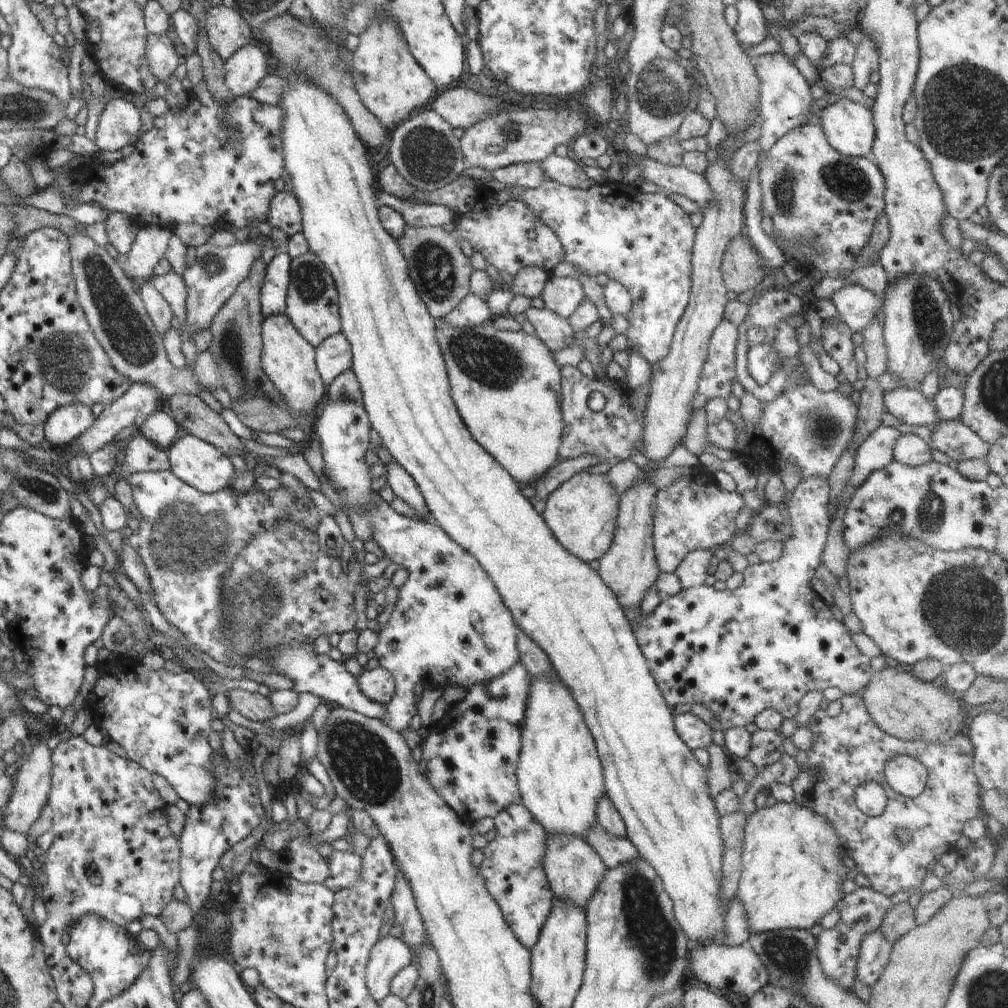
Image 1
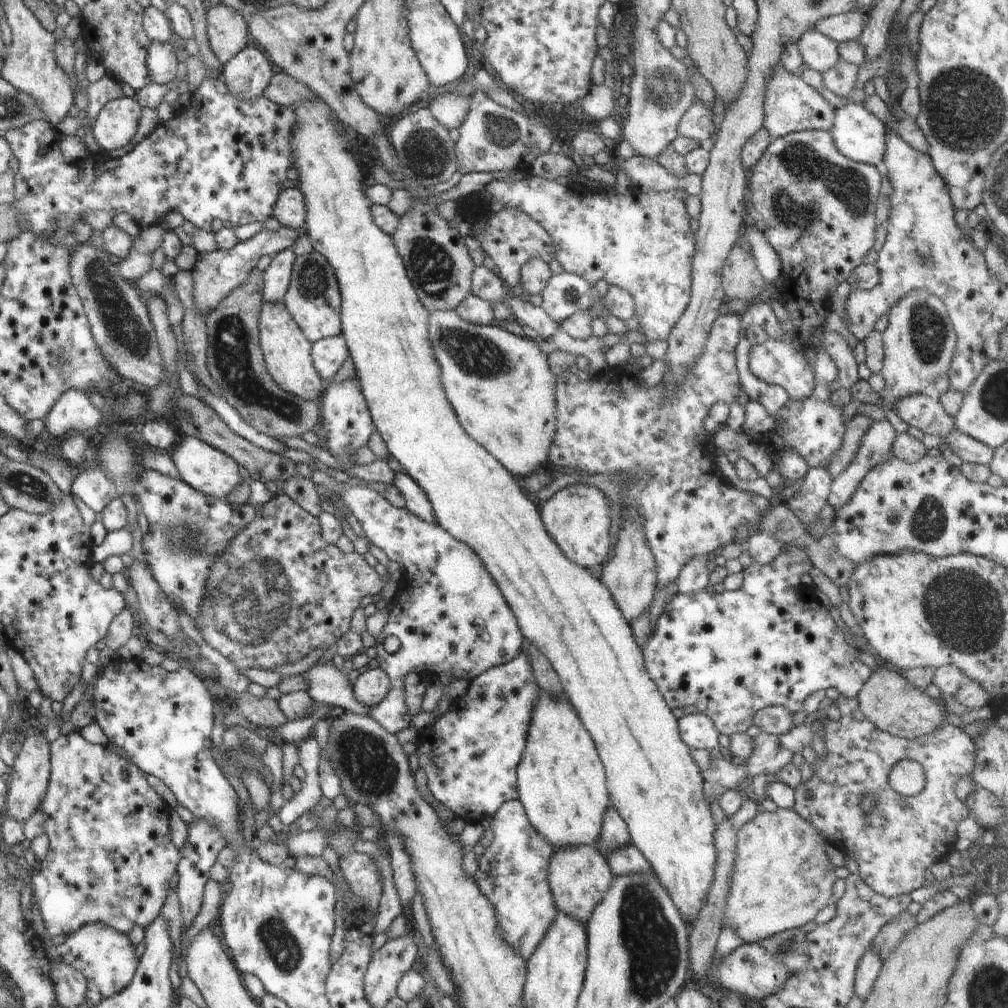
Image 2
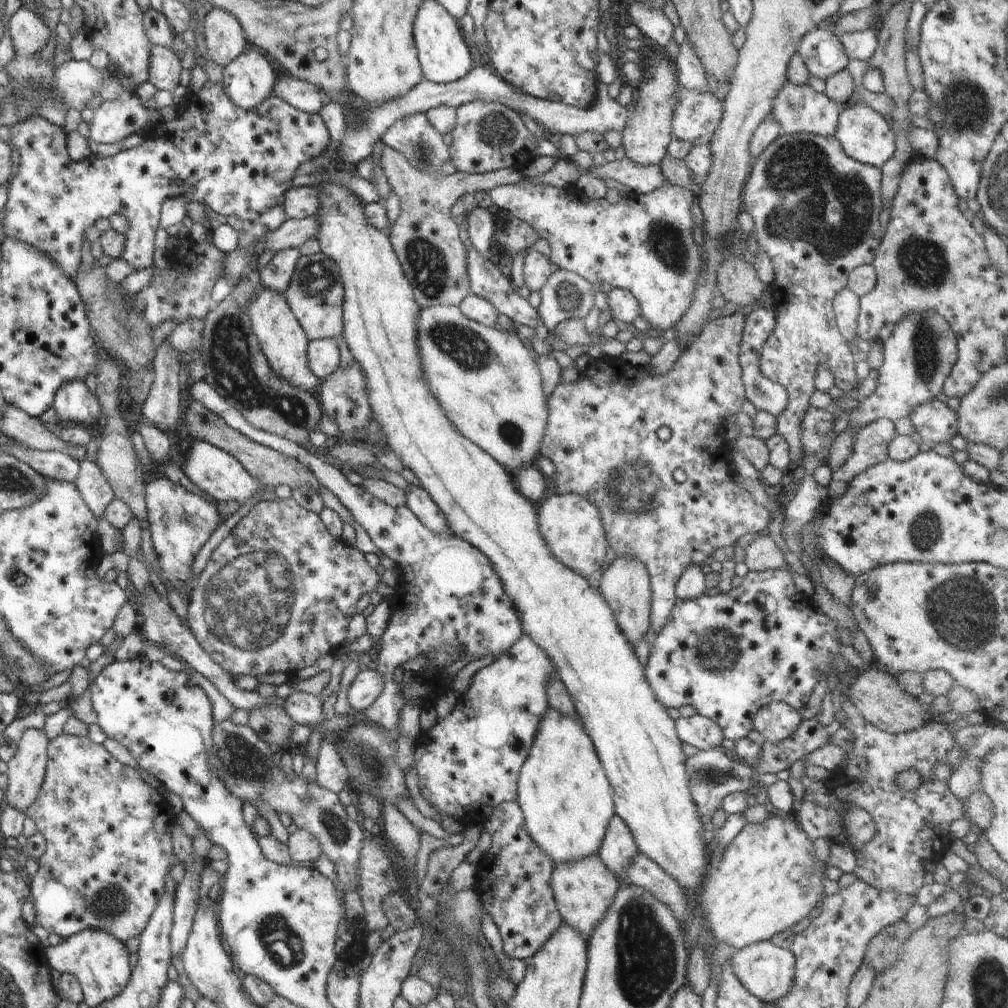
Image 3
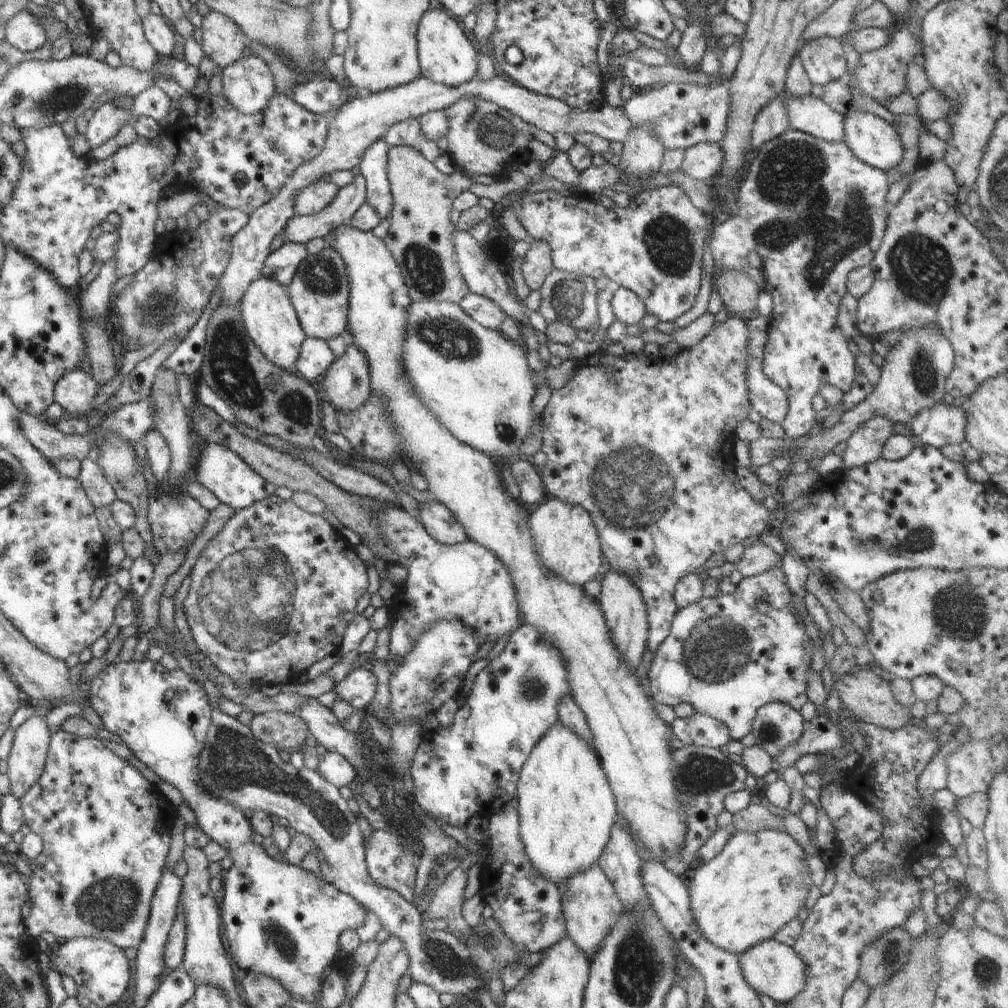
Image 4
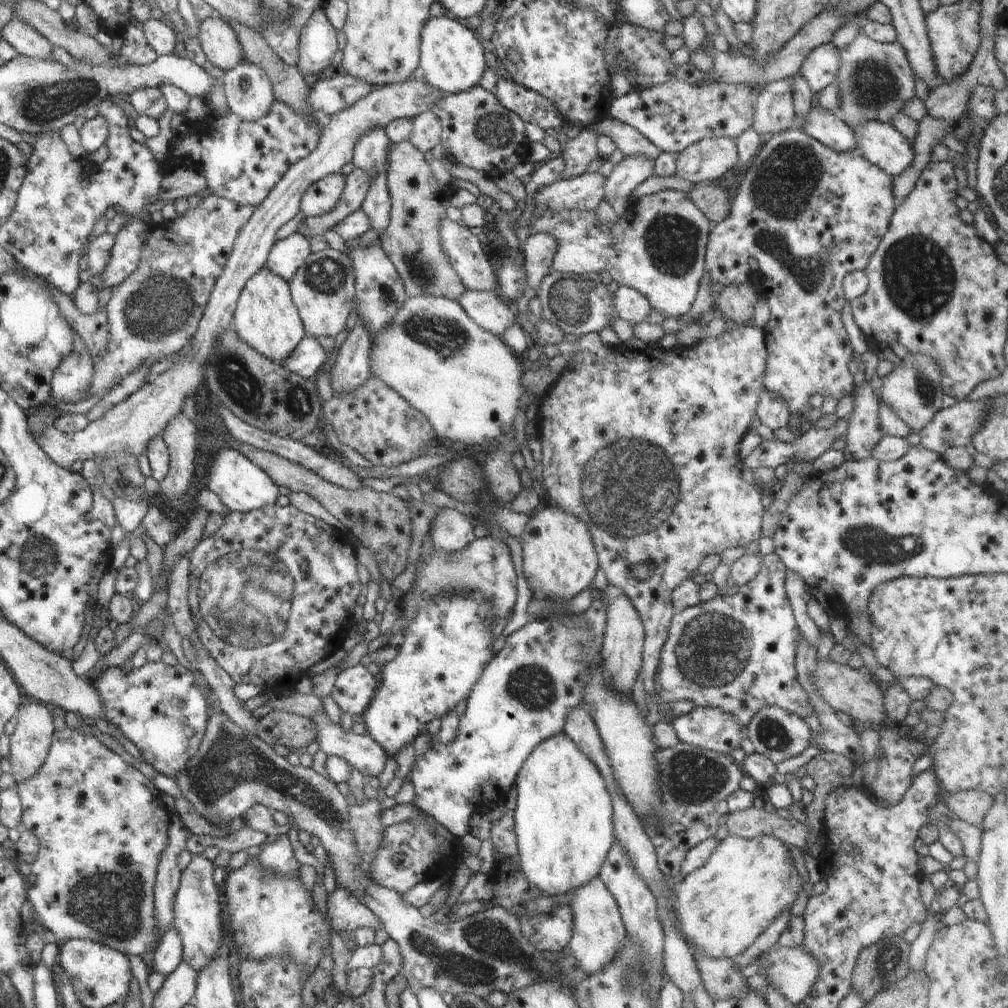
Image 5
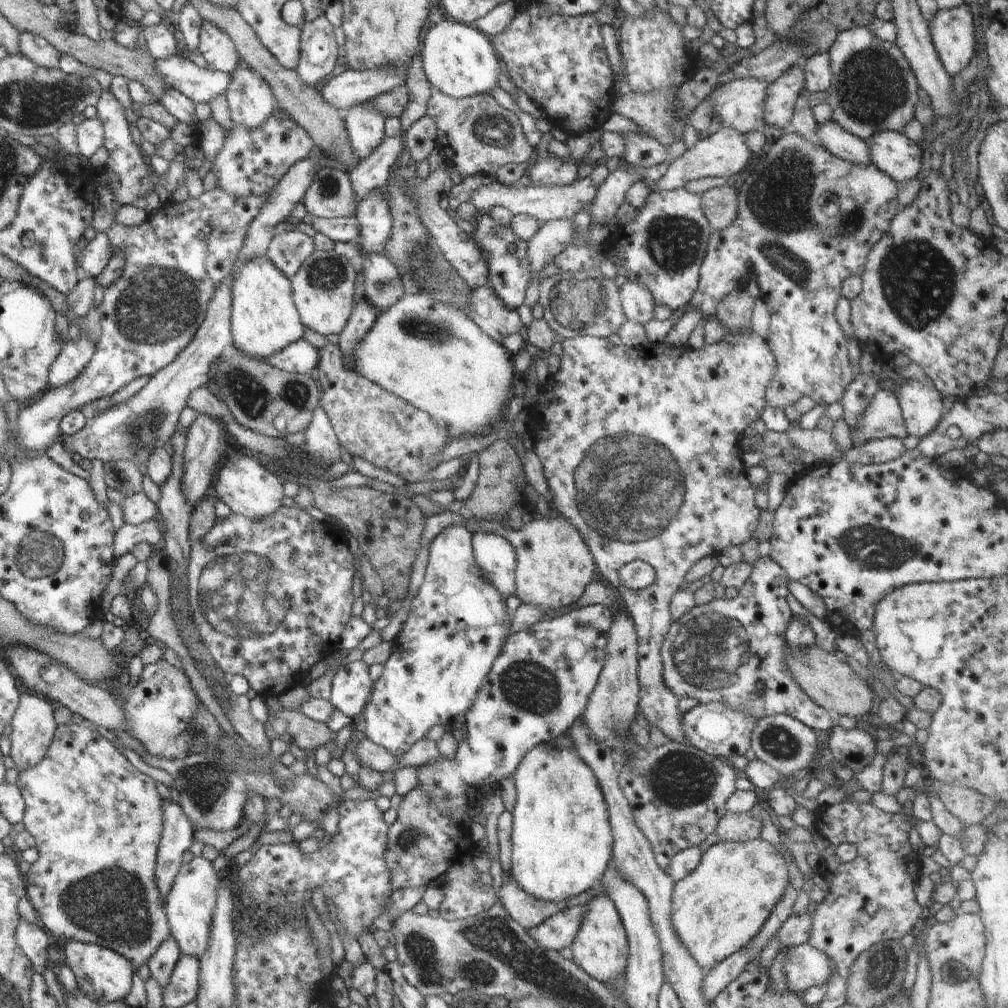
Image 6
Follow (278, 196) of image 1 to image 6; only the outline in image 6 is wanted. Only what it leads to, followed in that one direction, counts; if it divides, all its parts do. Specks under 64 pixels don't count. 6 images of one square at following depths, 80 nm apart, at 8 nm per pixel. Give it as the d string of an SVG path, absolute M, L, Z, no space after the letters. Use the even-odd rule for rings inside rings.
M324 167L314 175L301 202L311 215L333 219L354 215L360 201L355 200L348 172Z

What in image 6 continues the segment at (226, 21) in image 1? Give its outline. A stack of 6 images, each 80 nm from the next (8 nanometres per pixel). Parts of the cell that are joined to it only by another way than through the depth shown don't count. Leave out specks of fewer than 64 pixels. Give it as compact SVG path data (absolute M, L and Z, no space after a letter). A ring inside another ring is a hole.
M208 21L202 23L198 51L213 71L231 73L243 63L229 36Z

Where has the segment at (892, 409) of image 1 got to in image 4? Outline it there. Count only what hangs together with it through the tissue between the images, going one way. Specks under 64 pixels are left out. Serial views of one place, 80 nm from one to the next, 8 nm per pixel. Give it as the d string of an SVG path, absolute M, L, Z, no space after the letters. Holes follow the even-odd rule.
M942 402L932 410L916 414L908 425L925 446L942 450L944 446L960 445L966 440L968 418L963 407L957 408Z

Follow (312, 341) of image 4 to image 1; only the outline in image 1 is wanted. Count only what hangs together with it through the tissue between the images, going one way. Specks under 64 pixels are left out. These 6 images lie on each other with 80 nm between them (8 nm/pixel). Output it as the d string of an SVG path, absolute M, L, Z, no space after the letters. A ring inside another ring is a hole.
M340 332L329 336L315 348L315 363L326 387L337 376L352 368L351 346L344 333Z

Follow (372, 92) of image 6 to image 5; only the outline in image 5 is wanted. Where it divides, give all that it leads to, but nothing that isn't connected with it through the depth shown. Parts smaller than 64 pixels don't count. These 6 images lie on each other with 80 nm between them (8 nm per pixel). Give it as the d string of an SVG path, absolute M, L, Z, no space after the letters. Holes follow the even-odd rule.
M341 72L330 80L313 79L309 87L308 106L331 116L350 108L376 88L374 84Z

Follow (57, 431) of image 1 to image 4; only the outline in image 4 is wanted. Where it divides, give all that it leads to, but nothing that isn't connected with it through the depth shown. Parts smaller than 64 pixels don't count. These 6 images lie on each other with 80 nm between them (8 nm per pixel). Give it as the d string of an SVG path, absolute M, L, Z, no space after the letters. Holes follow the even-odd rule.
M82 368L66 370L66 374L62 374L54 386L53 402L62 406L64 415L88 418L95 411L94 400L99 389L96 380Z

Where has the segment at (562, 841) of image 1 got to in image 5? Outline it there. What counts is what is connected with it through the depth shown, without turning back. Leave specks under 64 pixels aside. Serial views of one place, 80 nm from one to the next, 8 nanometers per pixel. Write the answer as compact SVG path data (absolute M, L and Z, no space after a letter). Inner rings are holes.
M599 877L592 878L592 882L586 882L584 886L572 890L568 896L571 898L569 906L574 916L568 949L578 960L578 966L582 966L589 977L616 958L616 952L622 948L626 938L625 927L616 900L606 890Z

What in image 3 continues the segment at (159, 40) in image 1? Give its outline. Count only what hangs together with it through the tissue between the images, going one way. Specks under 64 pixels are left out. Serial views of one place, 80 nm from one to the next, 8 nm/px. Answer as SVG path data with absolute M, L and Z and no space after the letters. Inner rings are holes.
M152 46L149 82L157 89L174 93L181 84L181 62L172 49Z

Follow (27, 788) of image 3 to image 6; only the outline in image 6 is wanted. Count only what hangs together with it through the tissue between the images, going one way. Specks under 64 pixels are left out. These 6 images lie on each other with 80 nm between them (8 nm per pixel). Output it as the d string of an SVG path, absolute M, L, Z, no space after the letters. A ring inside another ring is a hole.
M21 688L19 705L10 724L12 726L12 733L9 735L11 740L11 751L9 755L14 761L14 768L19 772L19 774L21 771L28 770L30 767L35 767L45 757L57 729L57 724L54 721L56 719L54 705L55 704L46 697Z

